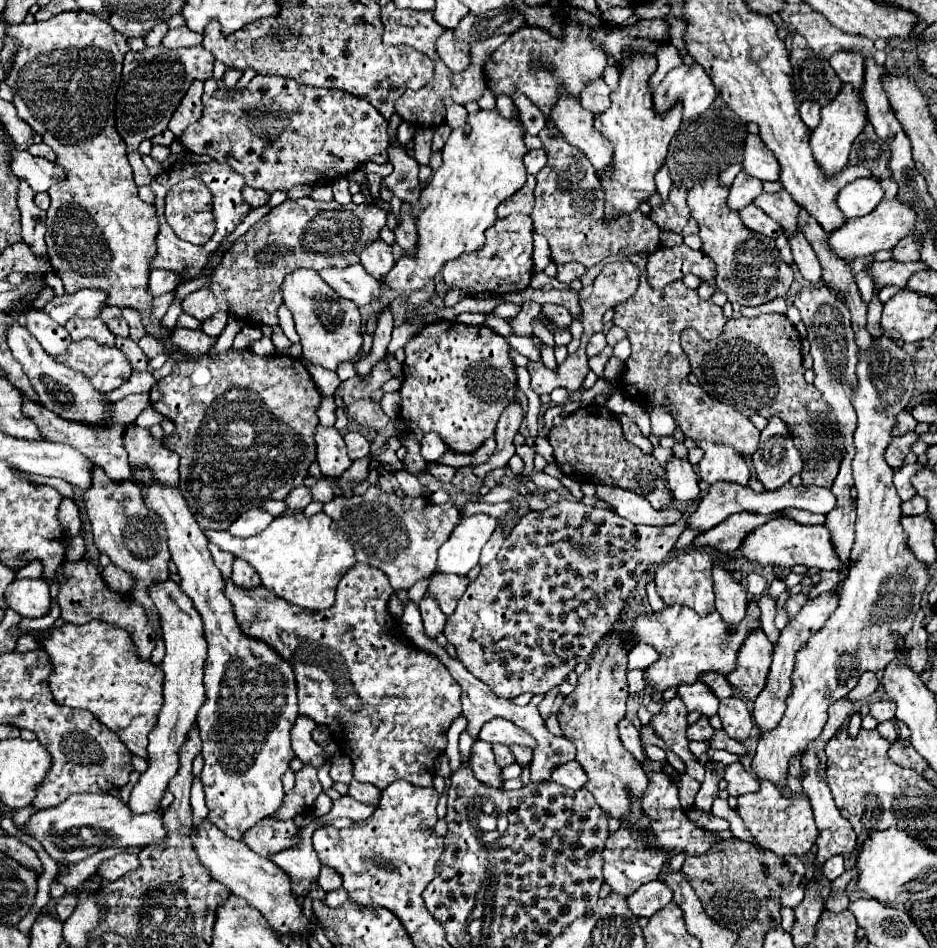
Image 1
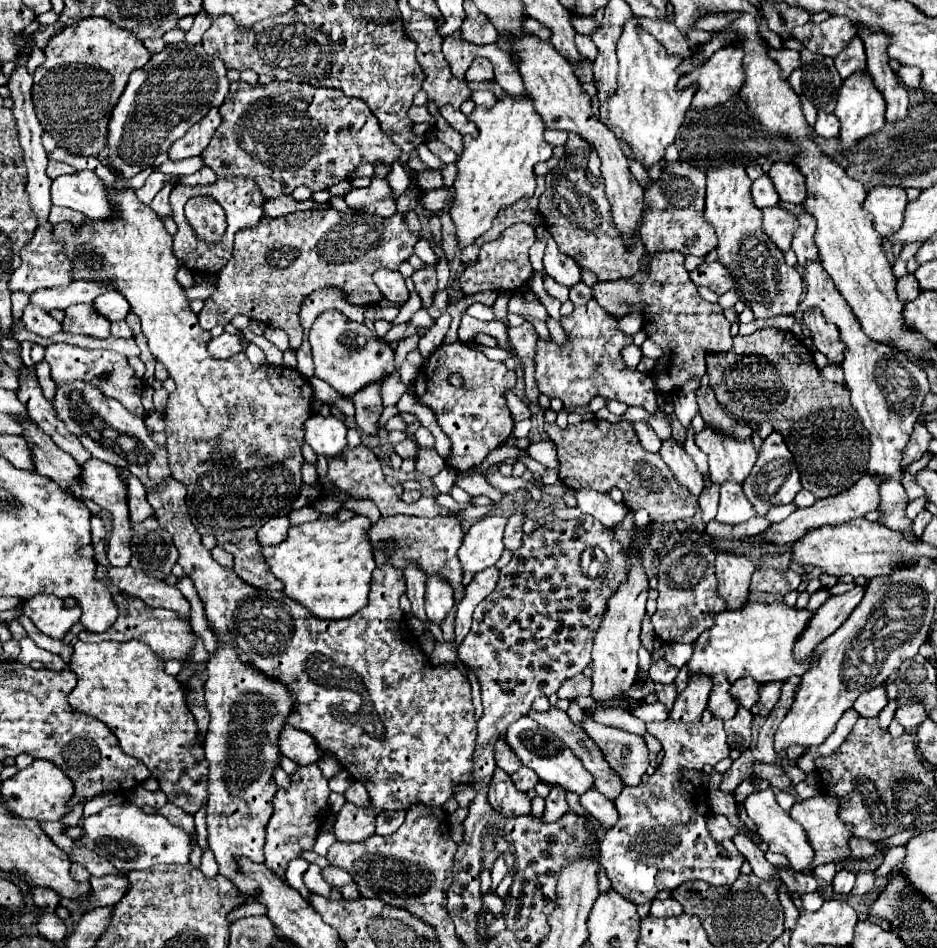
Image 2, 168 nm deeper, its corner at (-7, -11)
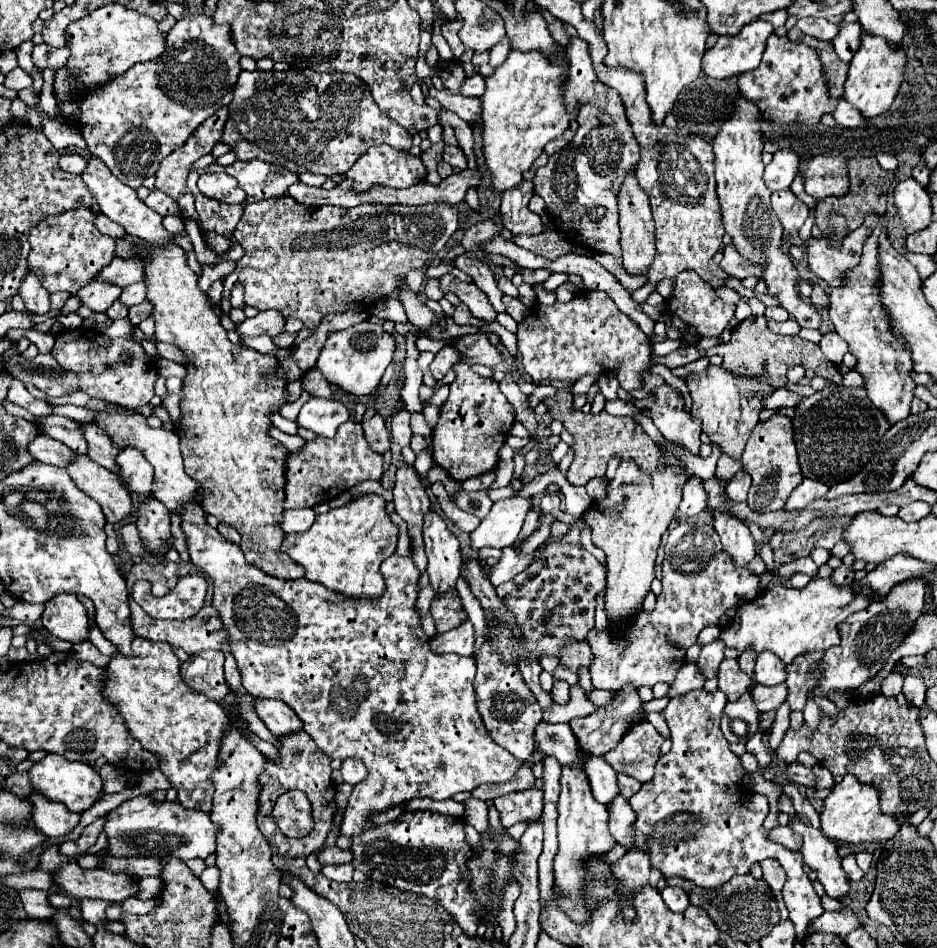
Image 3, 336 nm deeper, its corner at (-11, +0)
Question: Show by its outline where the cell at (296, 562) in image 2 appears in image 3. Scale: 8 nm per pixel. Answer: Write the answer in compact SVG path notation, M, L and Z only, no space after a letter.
M363 495L325 515L317 515L311 529L285 535L281 551L305 569L309 581L323 583L327 589L355 599L379 597L385 589L379 565L395 551L397 535L399 529L385 513L385 499Z

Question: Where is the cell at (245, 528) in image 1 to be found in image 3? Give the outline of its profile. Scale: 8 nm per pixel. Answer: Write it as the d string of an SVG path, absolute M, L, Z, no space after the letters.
M289 509L283 511L283 519L281 519L281 529L285 533L299 533L299 531L307 531L315 521L315 513L313 509Z

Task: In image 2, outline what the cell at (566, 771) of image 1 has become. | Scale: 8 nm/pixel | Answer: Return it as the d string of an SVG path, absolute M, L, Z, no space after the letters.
M595 788L589 790L589 792L585 792L585 794L579 798L579 802L581 802L581 806L585 808L585 812L589 812L593 818L597 818L597 820L601 822L601 826L603 826L605 830L613 828L615 822L619 820L619 816L617 816L619 812L617 812L615 804L613 804L611 800L607 800L603 794L595 792Z

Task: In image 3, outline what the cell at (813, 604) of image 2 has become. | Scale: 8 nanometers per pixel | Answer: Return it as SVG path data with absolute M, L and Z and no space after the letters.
M841 565L841 567L837 567L835 571L833 571L833 575L831 575L831 583L835 583L835 585L851 585L855 579L853 579L853 567L845 567L845 565Z

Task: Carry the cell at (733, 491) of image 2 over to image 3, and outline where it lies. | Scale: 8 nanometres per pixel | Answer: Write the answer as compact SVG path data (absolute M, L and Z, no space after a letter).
M741 469L739 473L735 473L735 477L725 485L725 493L731 501L745 501L747 499L747 491L751 487L751 477Z

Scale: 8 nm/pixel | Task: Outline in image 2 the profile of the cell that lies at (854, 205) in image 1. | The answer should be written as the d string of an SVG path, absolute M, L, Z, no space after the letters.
M877 186L867 194L863 208L873 214L875 230L881 236L891 236L903 224L903 210L907 206L907 194L903 188Z

